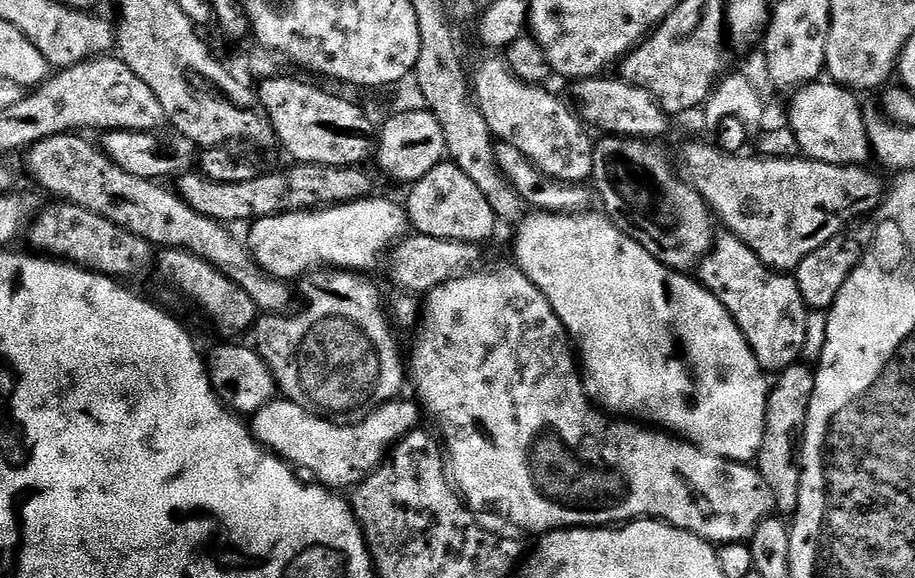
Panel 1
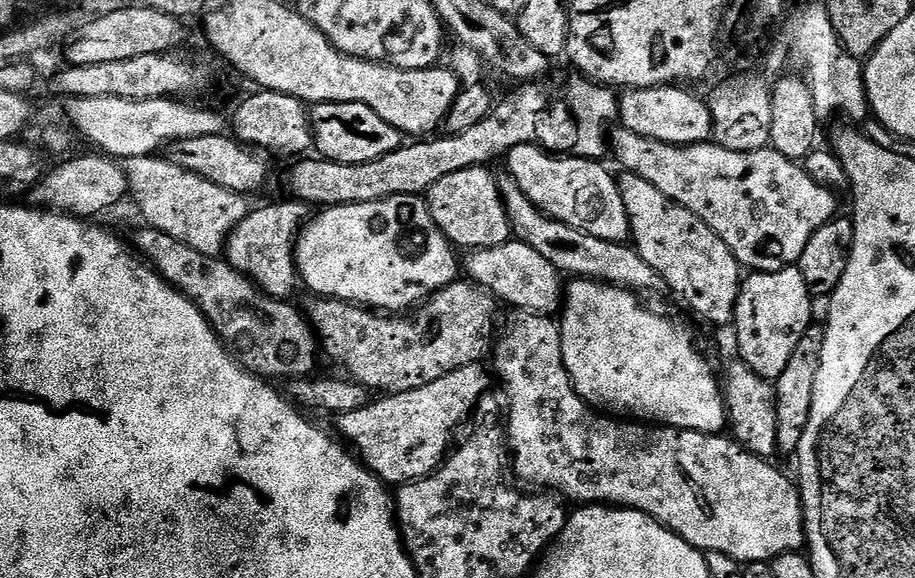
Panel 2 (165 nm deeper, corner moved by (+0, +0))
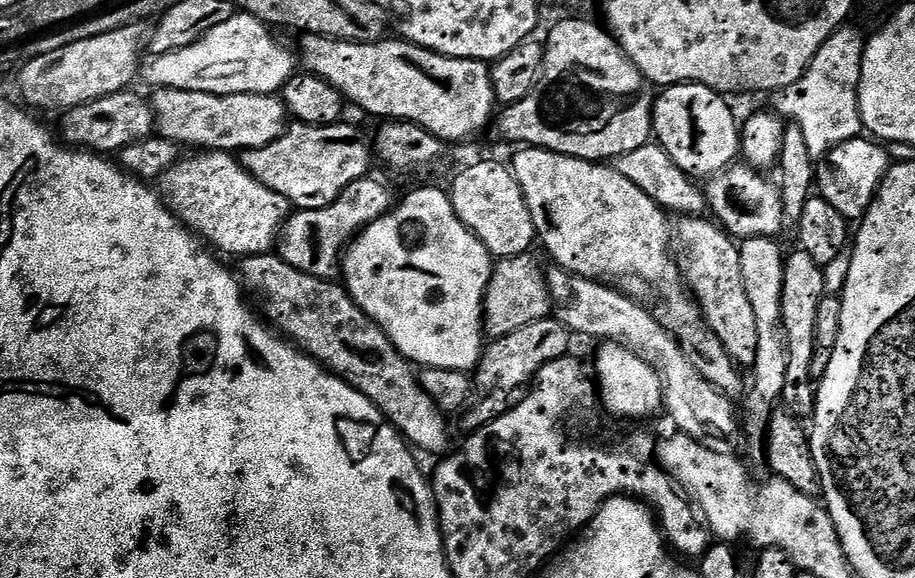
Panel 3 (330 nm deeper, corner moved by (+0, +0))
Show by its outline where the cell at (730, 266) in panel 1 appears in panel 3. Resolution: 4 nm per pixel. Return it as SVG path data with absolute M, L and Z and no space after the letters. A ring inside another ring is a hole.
M796 250L793 256L789 255L784 265L782 314L788 335L790 360L794 365L794 370L788 373L788 385L784 388L782 400L800 418L804 418L804 415L807 417L814 408L814 392L811 387L808 389L808 384L810 385L808 371L810 370L810 358L814 354L814 318L818 314L818 302L826 295L824 272L825 269L816 264L814 258L810 258L810 254L802 250Z

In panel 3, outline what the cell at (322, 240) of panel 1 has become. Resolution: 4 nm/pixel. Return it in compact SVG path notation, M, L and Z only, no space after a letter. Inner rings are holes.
M416 188L401 204L399 201L386 215L370 222L356 235L356 239L348 245L342 257L342 280L348 292L352 295L353 302L388 335L392 345L413 365L419 366L421 369L437 368L438 370L458 371L468 374L479 365L486 347L486 333L482 323L484 318L484 295L492 277L493 267L494 257L492 253L488 252L484 243L461 222L458 214L454 214L451 195L445 189L443 192L440 188Z

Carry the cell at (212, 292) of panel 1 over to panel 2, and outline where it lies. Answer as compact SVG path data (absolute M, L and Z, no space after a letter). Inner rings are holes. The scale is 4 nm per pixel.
M285 199L285 204L264 204L261 208L253 207L248 216L242 218L229 235L226 241L226 259L233 264L239 272L256 281L256 287L261 292L277 298L291 297L296 284L301 283L299 271L296 266L296 238L300 229L304 227L310 216L310 208L307 204L301 204L295 199Z

